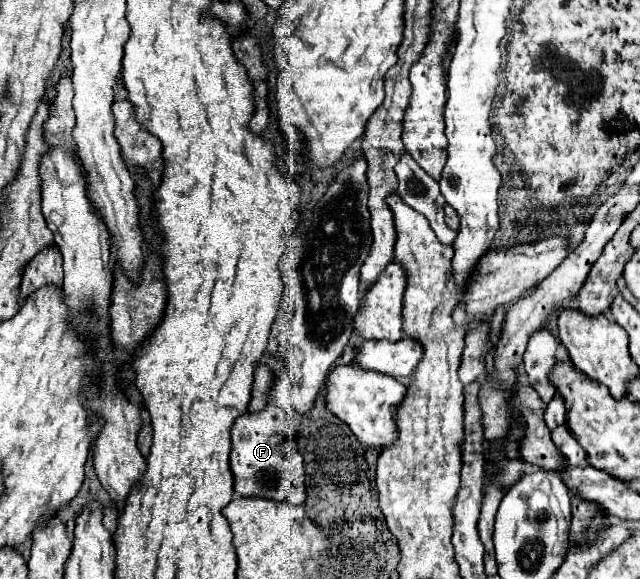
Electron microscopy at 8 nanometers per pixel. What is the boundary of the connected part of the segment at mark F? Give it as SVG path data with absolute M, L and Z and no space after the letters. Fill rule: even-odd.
M266 405L258 413L244 413L232 427L230 467L234 475L234 491L242 497L262 497L304 505L306 473L298 445L290 437L288 415L278 405Z

